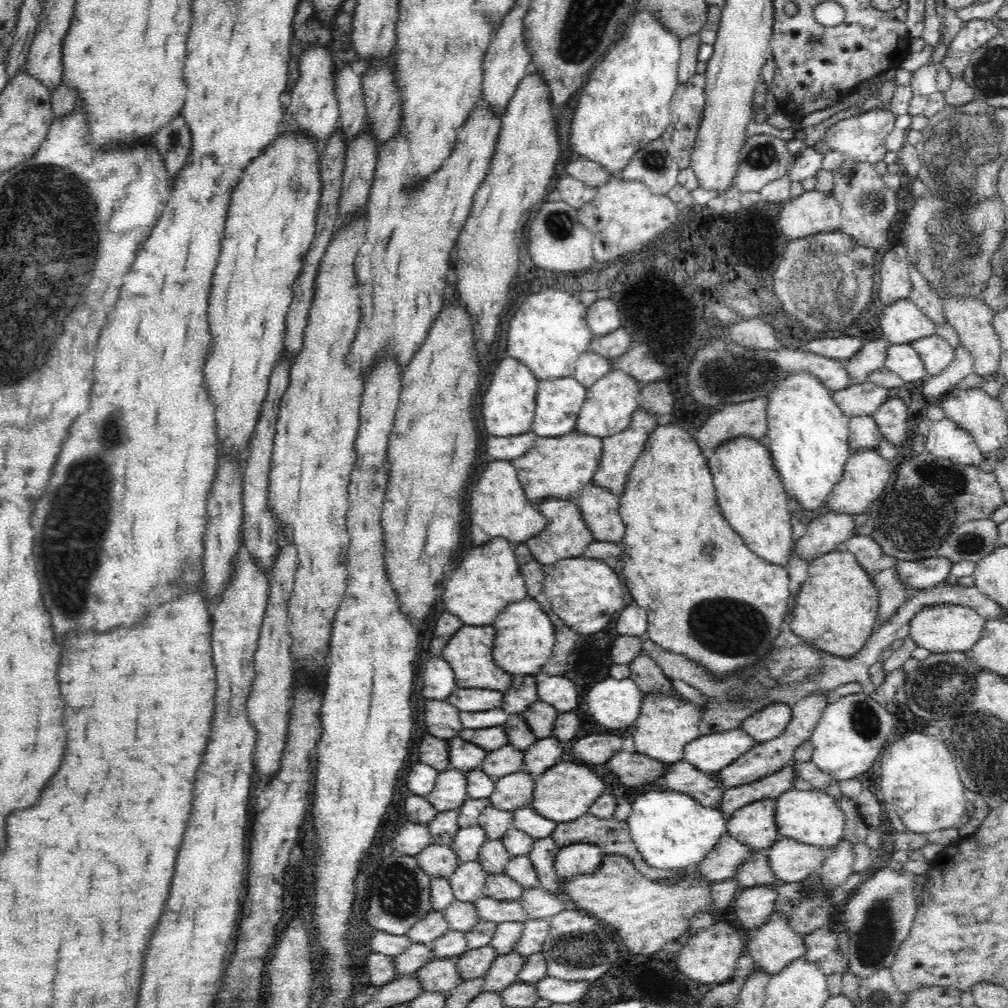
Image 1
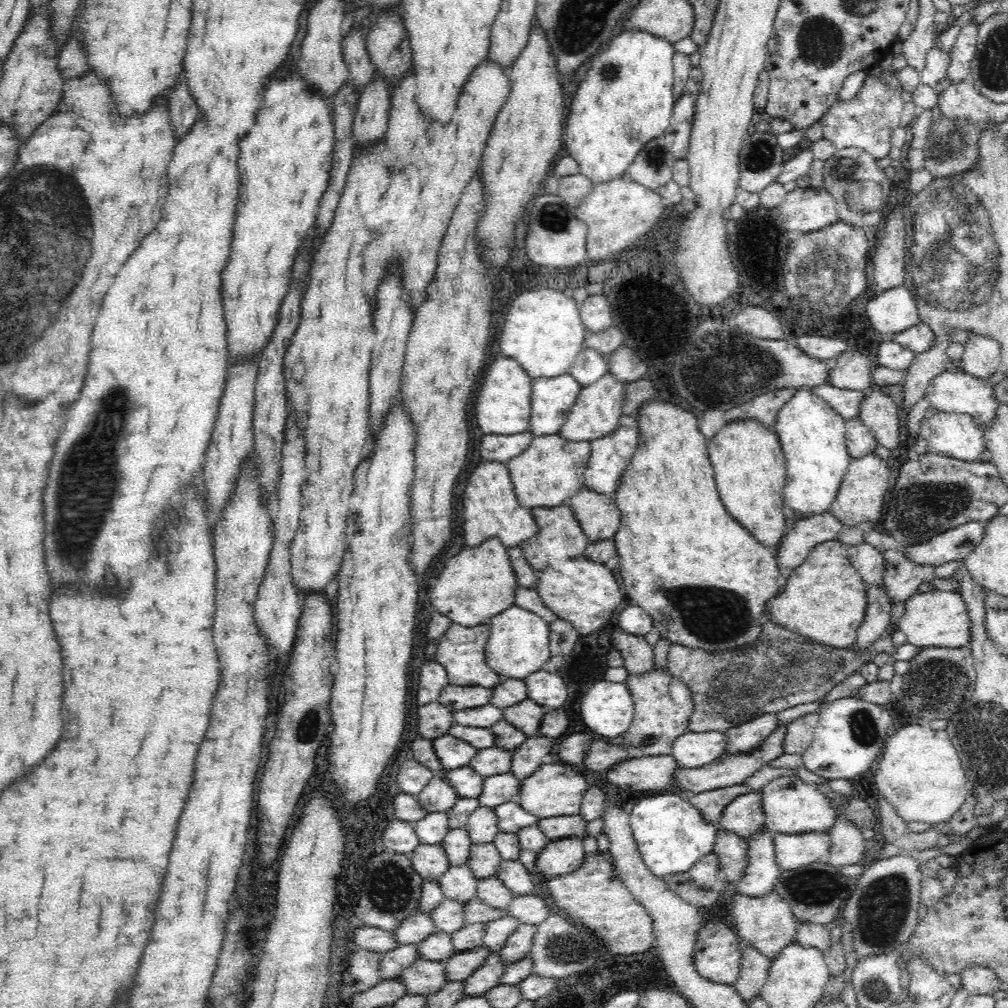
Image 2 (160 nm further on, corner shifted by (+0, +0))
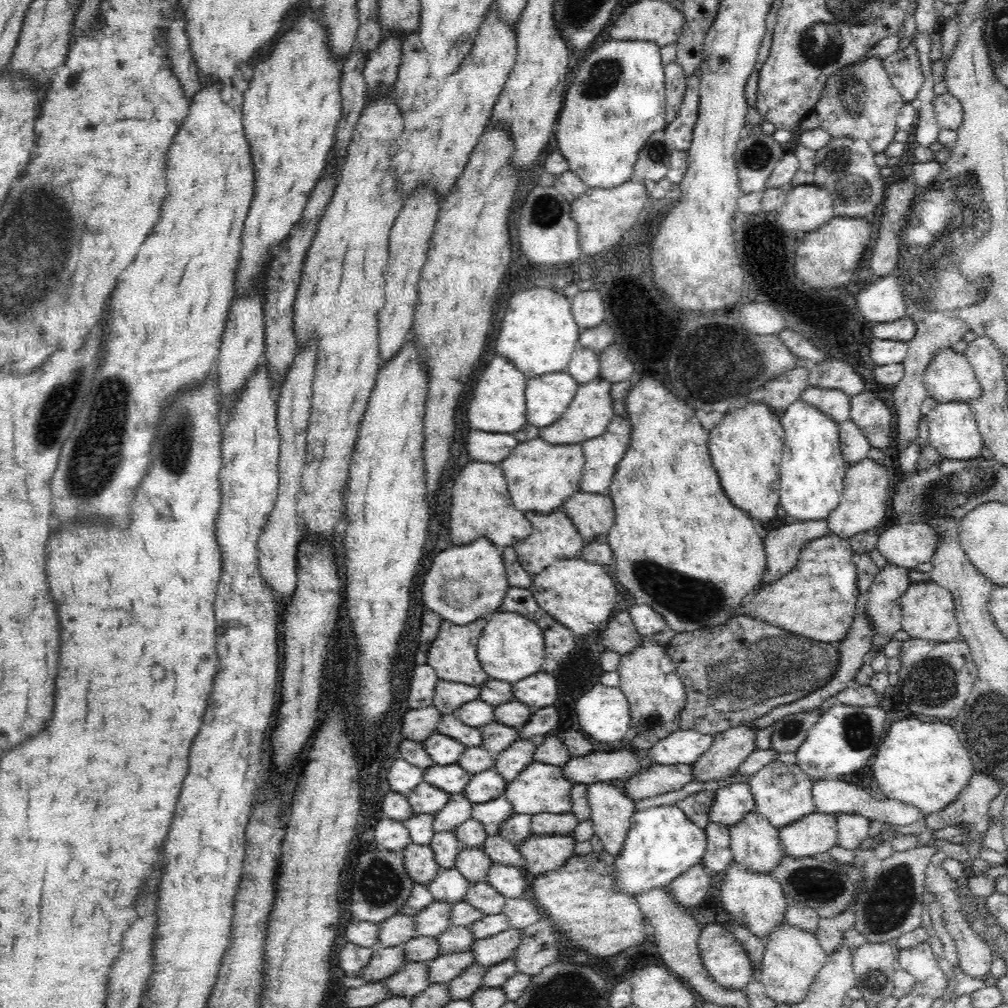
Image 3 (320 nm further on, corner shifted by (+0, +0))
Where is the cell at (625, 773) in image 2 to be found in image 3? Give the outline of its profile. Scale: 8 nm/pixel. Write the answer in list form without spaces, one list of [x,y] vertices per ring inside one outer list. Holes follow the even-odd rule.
[[[594,751],[593,753],[570,757],[561,766],[562,774],[572,783],[592,784],[593,782],[612,782],[614,779],[626,782],[632,775],[643,771],[651,760],[642,760],[634,751]]]

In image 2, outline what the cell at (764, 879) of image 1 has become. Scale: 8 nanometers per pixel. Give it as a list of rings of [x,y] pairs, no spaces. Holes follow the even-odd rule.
[[[724,828],[718,831],[717,842],[711,851],[718,857],[721,874],[725,874],[730,881],[740,880],[746,876],[748,862],[748,842],[727,832]]]

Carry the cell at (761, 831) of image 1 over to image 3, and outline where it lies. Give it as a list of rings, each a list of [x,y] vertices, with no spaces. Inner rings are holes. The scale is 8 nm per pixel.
[[[733,783],[715,790],[710,821],[736,826],[748,812],[756,810],[756,802],[748,783]]]

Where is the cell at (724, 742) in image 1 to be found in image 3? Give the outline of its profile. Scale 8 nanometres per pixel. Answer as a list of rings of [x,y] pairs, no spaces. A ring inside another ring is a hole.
[[[679,728],[658,742],[652,750],[645,751],[645,755],[652,763],[692,765],[703,752],[708,750],[712,741],[713,735]]]

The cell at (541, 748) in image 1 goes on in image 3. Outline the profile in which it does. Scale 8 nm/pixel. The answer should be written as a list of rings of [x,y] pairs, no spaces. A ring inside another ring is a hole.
[[[516,739],[506,750],[497,754],[492,768],[509,783],[534,762],[535,746],[535,739]]]

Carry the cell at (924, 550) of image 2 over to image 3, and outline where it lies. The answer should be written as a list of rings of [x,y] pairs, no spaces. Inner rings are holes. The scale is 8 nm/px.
[[[928,523],[893,525],[877,537],[875,548],[889,564],[908,569],[930,562],[942,542],[940,531]]]

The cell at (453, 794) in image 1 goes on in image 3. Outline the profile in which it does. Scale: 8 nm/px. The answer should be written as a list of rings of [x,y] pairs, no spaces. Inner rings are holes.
[[[422,780],[406,794],[406,797],[415,814],[434,814],[448,804],[450,795],[451,793],[444,792]]]

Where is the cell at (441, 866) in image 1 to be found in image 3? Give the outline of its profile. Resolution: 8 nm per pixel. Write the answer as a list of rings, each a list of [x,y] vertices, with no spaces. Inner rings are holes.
[[[410,843],[401,854],[405,858],[406,873],[414,883],[427,886],[440,872],[434,851],[428,845]]]

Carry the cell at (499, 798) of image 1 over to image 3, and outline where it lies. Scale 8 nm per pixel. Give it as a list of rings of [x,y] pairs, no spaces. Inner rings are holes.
[[[493,768],[471,775],[469,783],[461,792],[472,804],[486,804],[502,797],[508,782]]]

